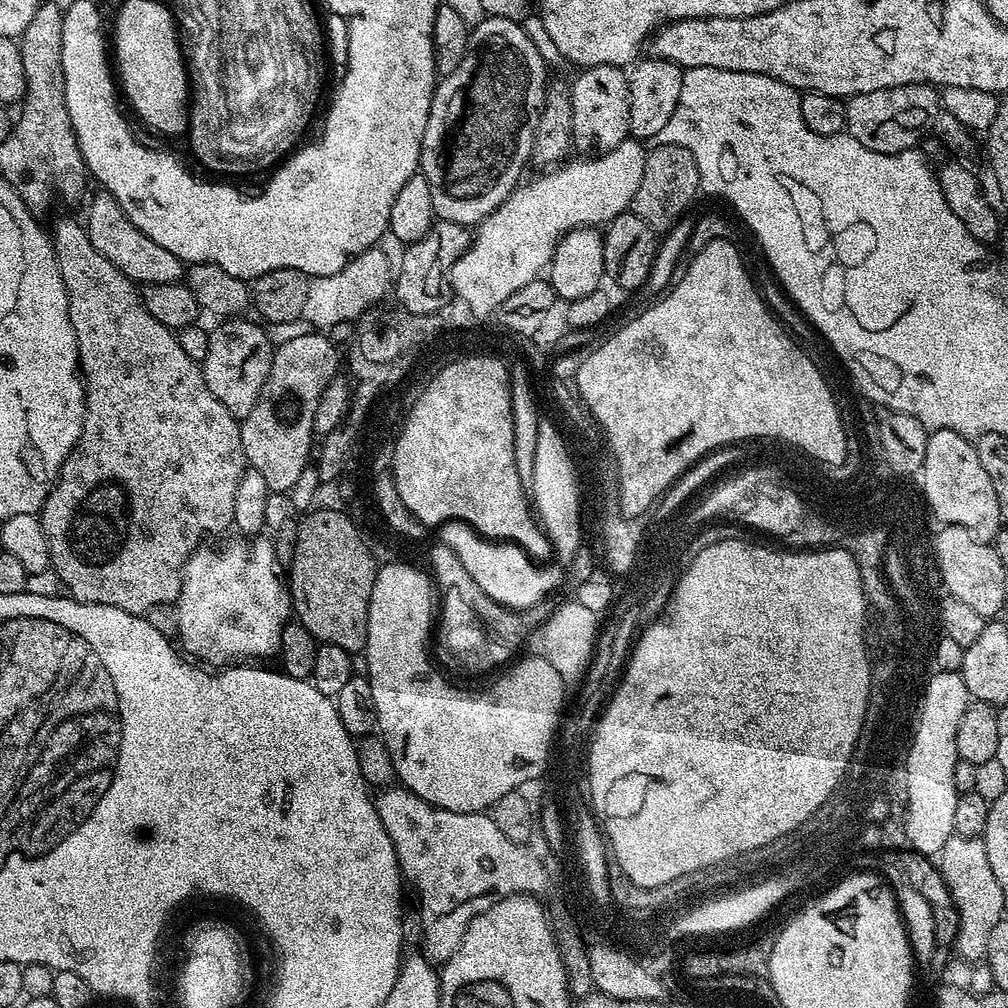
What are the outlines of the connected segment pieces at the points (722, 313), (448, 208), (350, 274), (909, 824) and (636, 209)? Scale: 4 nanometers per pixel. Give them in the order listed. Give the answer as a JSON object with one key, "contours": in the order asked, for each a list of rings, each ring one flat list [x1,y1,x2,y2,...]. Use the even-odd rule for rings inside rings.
{"contours":[[[714,240,710,242,704,250,698,254,698,258,694,258,694,262,690,262,690,270,686,270,686,278,682,278,682,282,672,284,657,299,657,304,649,306,645,312,640,312,633,318,629,324,624,324,604,345,596,346,593,350,590,358,582,362,582,366,578,369,576,376,576,387,584,389,584,396,588,400,588,404,592,404,592,408,596,408,596,416,600,416,600,421,604,423,604,428,608,428,608,436,612,439,612,446,616,446,616,452,620,456,620,472,624,472,624,508,627,512,640,513,644,504,650,502,656,504,657,501,664,496,662,490,664,484,668,484,668,480,672,480,672,476,676,476,676,472,680,472,680,468,684,468,684,464,688,464,688,460,693,460,696,456,700,456,700,452,704,452,704,448,712,448,712,444,720,444,720,440,732,440,732,436,748,436,748,432,776,432,776,436,788,436,788,440,800,440,803,448,808,448,808,452,816,452,816,456,824,456,824,460,840,460,840,456,844,456,844,436,840,434,840,424,837,424,837,412,836,408,832,408,832,400,828,400,828,390,823,383,820,383,820,379,817,378,812,364,809,360,804,360,800,356,800,352,796,352,788,339,783,334,778,334,778,330,772,324,772,315,770,314,770,307,767,303,764,304,764,300,760,297,760,292,756,289,756,284,752,281,752,276,748,273,748,268,744,265,744,260,740,257,740,252,735,248,736,245,732,240]],[[485,15,481,24,475,25,468,33,468,49,466,50,466,58,462,58,462,66,458,66,458,70,454,74,450,74,443,81,442,86,437,87,434,93,434,100,437,105,448,104,448,113,444,116,444,133,441,134,440,140,444,145,441,146,441,156,427,157,423,173,425,178,430,182,430,194,434,197,434,210,437,217,442,220,449,220,455,224,463,224,465,226,479,225,481,220,486,219,494,209,502,206,502,202,506,202,509,194,516,189,521,183,520,175,524,172,524,167,529,167,532,159,532,143,534,142,534,126,538,126,540,121,540,111,544,105,544,94,550,84,550,76,547,76,546,65,544,60,539,56,538,50,535,49,534,42,524,33,521,25,510,18,498,18,497,16]],[[380,246,368,248,358,254,334,274,313,276,309,279,309,292,306,294,306,310,302,319,313,329,327,330,336,322,347,320,356,322,365,312,373,307,372,304,379,296,389,295,394,284,394,268,388,265,388,256]],[[958,672,954,676,940,676,940,680,932,680,932,688,928,688,928,708,924,708,924,723,920,728,920,737,914,739,912,750,912,776,909,782,909,816,905,818,905,838,913,853,925,858,936,855,942,846,946,846,946,838,956,831,954,826,954,806,958,795,954,786,954,770,960,760,956,739,958,738,958,722,962,722,962,714,966,714,966,706,970,697,966,690,966,682]],[[657,143,656,149,651,149,646,158,646,170,642,170,642,182,638,182,638,194,634,194,630,210,634,214,638,214,638,218,642,218,642,222,646,222,655,230,657,234,665,234,671,231,680,220,685,219,688,207,692,204,696,192,701,191,700,175,698,174,698,162,694,158,694,154,690,154,690,150,686,150,677,144]]]}

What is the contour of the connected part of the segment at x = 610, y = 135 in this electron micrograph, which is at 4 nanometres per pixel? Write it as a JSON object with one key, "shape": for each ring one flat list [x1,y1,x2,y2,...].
{"shape":[[594,66,583,69,579,75,570,84,574,106,572,143,575,151,580,154,599,154,614,150,624,140,629,139,632,131,628,72,614,66]]}

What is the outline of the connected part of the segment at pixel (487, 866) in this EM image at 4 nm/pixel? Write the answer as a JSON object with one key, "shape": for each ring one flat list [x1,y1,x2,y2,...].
{"shape":[[389,786,375,797,376,809,378,810,378,818,382,818,382,826,386,826,386,834,390,834,390,842,394,842,394,854,400,863,400,874,405,881,412,883,412,888,416,891,416,896,420,899,420,928,424,931,424,948,433,961,443,962,451,958,454,950,458,950,458,946,462,942,462,938,466,934,466,930,470,926,470,922,474,922,474,918,478,918,478,914,482,914,486,910,490,910,490,906,494,906,494,902,498,902,507,896,523,896,525,894,541,894,548,888,548,880,550,884,550,872,544,869,544,864,531,852,531,847,519,844,518,842,510,842,510,838,506,838,506,834,502,834,502,830,498,830,498,826,494,826,491,815,482,812,451,812,445,808,437,808,431,804,427,804,422,798,418,798,414,793,408,791,403,786]]}

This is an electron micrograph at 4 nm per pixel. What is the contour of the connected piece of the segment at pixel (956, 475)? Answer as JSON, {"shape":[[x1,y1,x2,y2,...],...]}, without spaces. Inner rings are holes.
{"shape":[[937,428,929,435,922,469,922,492,932,498,932,505,927,511,936,515,941,525,962,526,987,541,1001,531,1002,521,998,494,994,494,994,482,990,482,990,474,986,474,986,466,982,466,975,443,969,437,945,428]]}

